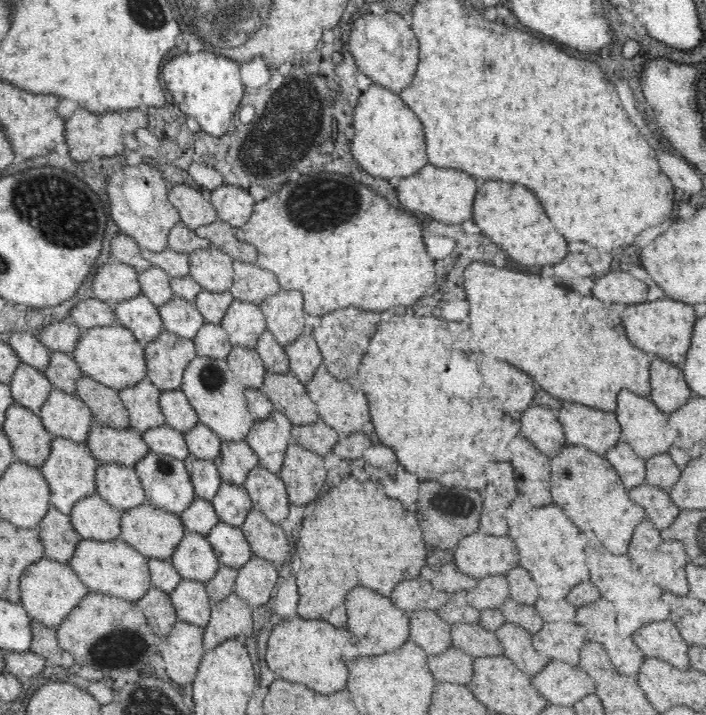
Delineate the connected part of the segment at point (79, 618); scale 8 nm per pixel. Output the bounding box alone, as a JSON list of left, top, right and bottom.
[56,592,147,668]

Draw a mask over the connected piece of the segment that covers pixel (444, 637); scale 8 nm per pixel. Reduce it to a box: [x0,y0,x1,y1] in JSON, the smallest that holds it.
[410,608,452,655]

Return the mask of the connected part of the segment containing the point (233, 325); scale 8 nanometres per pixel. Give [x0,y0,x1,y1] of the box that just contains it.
[220,299,267,350]

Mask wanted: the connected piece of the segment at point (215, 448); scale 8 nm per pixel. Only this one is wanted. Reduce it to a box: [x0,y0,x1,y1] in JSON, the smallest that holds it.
[182,422,220,461]

